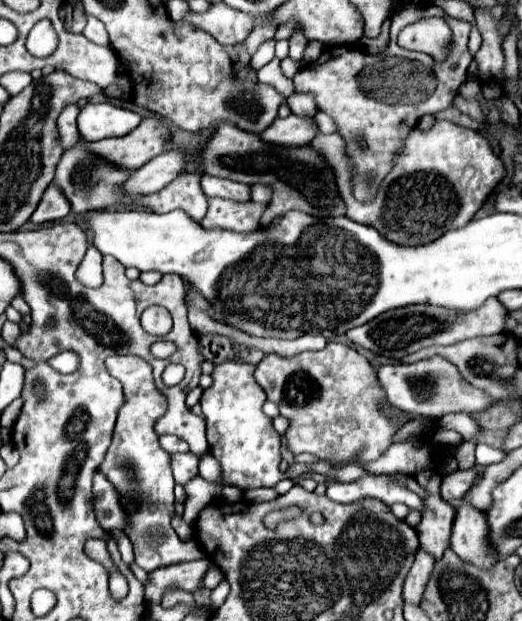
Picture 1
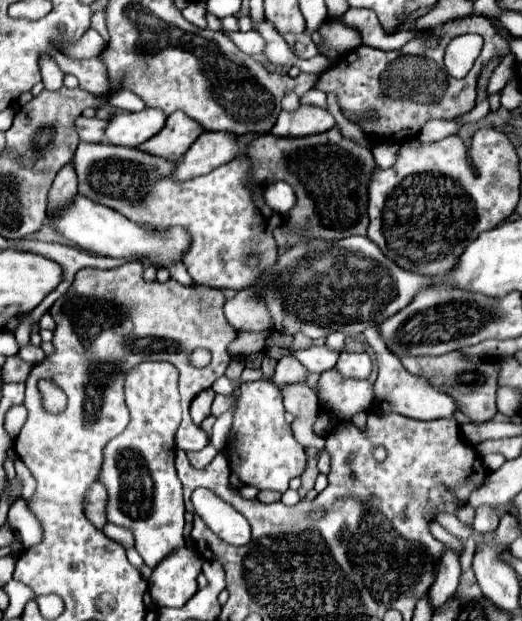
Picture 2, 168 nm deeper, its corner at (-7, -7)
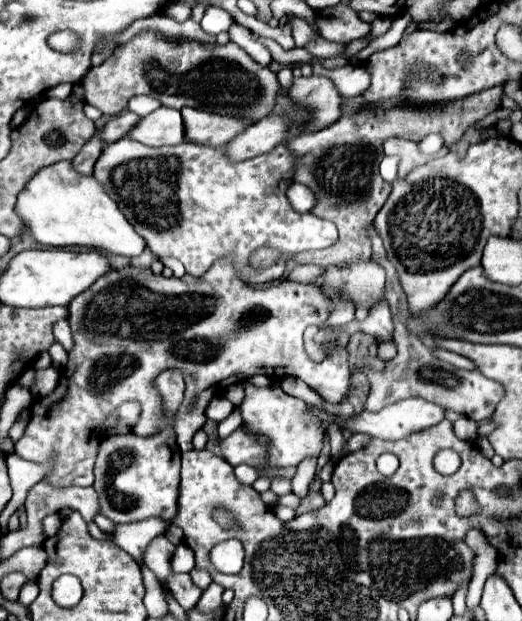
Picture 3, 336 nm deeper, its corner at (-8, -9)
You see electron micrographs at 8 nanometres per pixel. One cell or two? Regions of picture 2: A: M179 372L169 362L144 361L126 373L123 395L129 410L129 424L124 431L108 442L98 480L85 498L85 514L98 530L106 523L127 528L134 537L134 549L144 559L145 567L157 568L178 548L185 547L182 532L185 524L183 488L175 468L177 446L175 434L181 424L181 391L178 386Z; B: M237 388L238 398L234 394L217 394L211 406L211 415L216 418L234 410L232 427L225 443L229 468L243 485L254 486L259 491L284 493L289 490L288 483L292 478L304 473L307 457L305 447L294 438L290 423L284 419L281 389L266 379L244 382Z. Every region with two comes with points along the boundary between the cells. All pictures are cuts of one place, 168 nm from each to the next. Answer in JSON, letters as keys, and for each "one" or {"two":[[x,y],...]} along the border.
{"A":{"two":[[96,481],[99,481],[107,491],[105,515],[108,522]]},"B":"one"}

